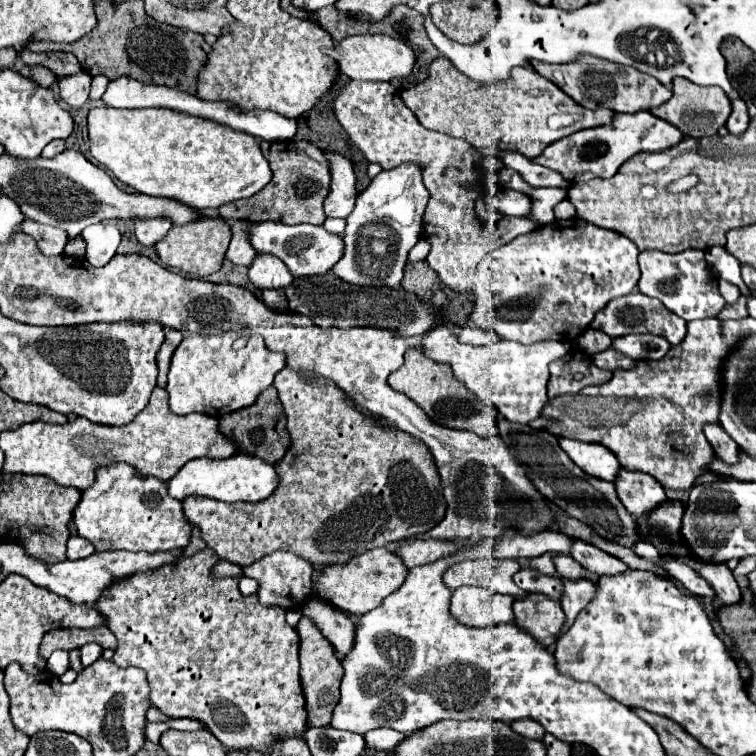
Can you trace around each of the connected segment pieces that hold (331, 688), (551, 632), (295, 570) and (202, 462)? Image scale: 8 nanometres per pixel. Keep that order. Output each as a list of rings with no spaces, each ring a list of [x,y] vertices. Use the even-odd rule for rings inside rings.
[[[301,616],[297,624],[297,632],[301,638],[299,662],[301,662],[301,682],[303,682],[303,692],[307,700],[307,712],[309,712],[307,722],[309,726],[327,726],[331,722],[335,704],[339,702],[339,684],[343,678],[343,664],[337,658],[333,644],[321,634],[317,624],[309,616]]]
[[[529,594],[527,598],[517,598],[513,604],[517,626],[535,638],[537,644],[547,648],[565,622],[565,614],[559,602],[545,594]]]
[[[277,550],[269,556],[253,562],[251,566],[245,566],[243,576],[255,578],[259,582],[257,594],[259,594],[259,602],[265,606],[281,606],[285,610],[301,608],[313,592],[313,588],[311,588],[311,566],[307,564],[307,560],[299,558],[297,554],[283,552],[283,550]]]
[[[237,454],[225,460],[211,460],[211,458],[197,458],[187,462],[175,478],[167,480],[167,490],[171,498],[183,500],[189,494],[197,494],[197,496],[209,496],[209,498],[217,498],[223,502],[259,502],[263,498],[267,498],[275,486],[277,486],[277,476],[273,470],[273,464],[267,464],[259,458],[247,456],[247,454]]]

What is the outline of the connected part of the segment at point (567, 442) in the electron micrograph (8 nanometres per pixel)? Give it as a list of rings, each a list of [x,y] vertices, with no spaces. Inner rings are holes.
[[[561,438],[561,448],[569,454],[569,458],[589,476],[601,478],[601,480],[615,480],[617,470],[621,464],[617,462],[615,454],[603,444],[589,444],[581,440],[571,440],[571,438]]]

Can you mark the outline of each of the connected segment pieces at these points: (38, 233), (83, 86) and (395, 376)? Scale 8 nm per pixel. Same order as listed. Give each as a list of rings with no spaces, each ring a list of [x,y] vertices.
[[[25,220],[25,222],[23,222],[23,232],[37,240],[39,250],[41,250],[45,256],[63,254],[63,246],[65,246],[65,242],[67,242],[67,238],[69,238],[67,232],[63,232],[61,228],[43,226],[43,224],[37,224],[37,222],[33,222],[33,220]]]
[[[83,70],[79,74],[61,78],[59,94],[71,108],[81,108],[89,98],[89,86],[91,86],[91,76],[89,76],[89,72]]]
[[[409,350],[405,354],[405,364],[389,376],[389,384],[397,392],[409,396],[419,408],[423,408],[423,412],[435,424],[455,428],[455,430],[475,432],[475,426],[479,422],[483,422],[485,412],[493,410],[493,422],[497,420],[497,408],[495,406],[489,406],[489,404],[483,406],[459,380],[455,380],[455,376],[447,364],[437,364],[437,362],[429,360],[427,356],[421,354],[421,350]]]

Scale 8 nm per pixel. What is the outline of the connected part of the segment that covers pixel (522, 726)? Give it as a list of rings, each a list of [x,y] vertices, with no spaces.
[[[523,718],[523,720],[513,722],[511,730],[515,730],[517,734],[521,734],[523,738],[531,738],[531,740],[537,740],[537,738],[543,740],[543,736],[545,736],[544,728],[530,718]]]

